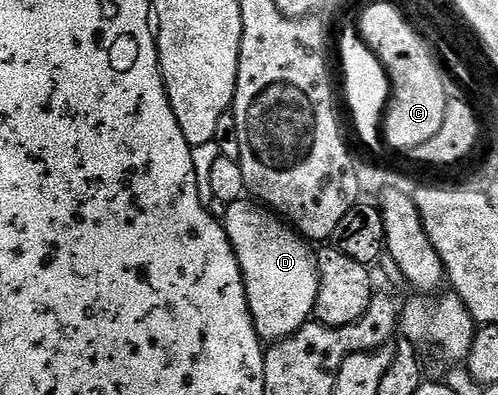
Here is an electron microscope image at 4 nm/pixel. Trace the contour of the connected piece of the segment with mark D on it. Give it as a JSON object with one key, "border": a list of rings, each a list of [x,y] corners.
{"border":[[[253,199],[231,202],[225,210],[222,229],[227,232],[244,277],[256,335],[268,344],[289,338],[309,322],[316,308],[320,273],[313,247],[279,215]]]}

